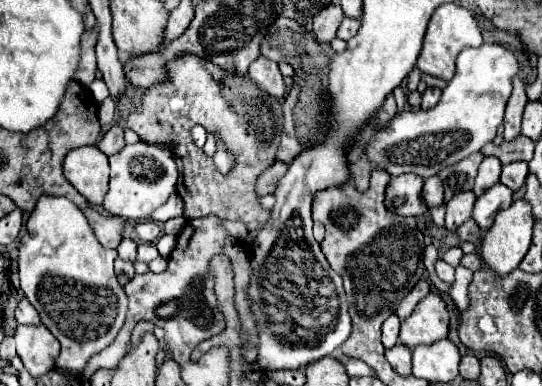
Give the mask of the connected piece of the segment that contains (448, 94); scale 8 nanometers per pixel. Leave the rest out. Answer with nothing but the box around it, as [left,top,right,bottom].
[368,43,520,177]

